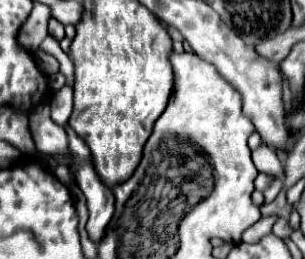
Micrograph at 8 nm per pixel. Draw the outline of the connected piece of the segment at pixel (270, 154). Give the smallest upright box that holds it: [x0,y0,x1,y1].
[253,144,283,176]

